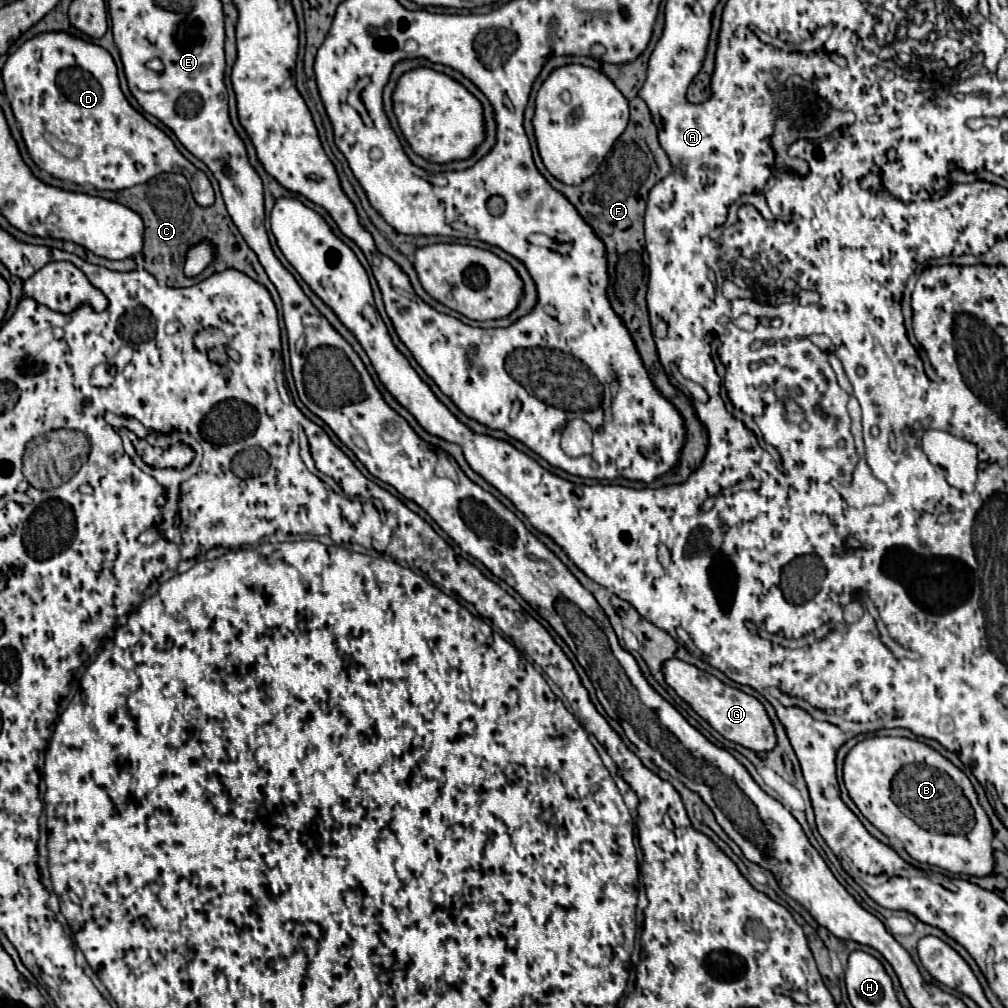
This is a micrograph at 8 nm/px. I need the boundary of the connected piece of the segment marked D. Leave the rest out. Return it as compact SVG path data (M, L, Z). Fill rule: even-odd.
M41 33L25 41L15 53L9 55L1 75L5 83L5 95L9 93L9 103L19 123L29 157L39 169L45 169L55 179L67 179L77 185L89 183L101 191L121 191L145 183L159 173L183 173L191 183L197 203L213 205L215 193L207 175L187 161L159 127L149 123L129 105L119 87L115 61L103 47L85 43L67 33Z

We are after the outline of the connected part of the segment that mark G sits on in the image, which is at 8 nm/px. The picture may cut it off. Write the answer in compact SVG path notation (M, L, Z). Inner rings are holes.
M671 659L669 663L665 663L665 679L677 691L677 695L683 697L725 739L739 743L751 751L771 751L777 745L773 723L759 699L743 693L741 689L725 685L717 677L679 659Z

